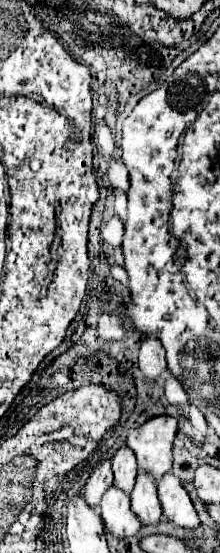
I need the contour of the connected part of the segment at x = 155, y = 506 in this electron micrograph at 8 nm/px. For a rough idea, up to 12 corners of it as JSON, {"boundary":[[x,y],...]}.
{"boundary":[[138,471],[130,495],[142,525],[156,525],[162,507],[156,479]]}

